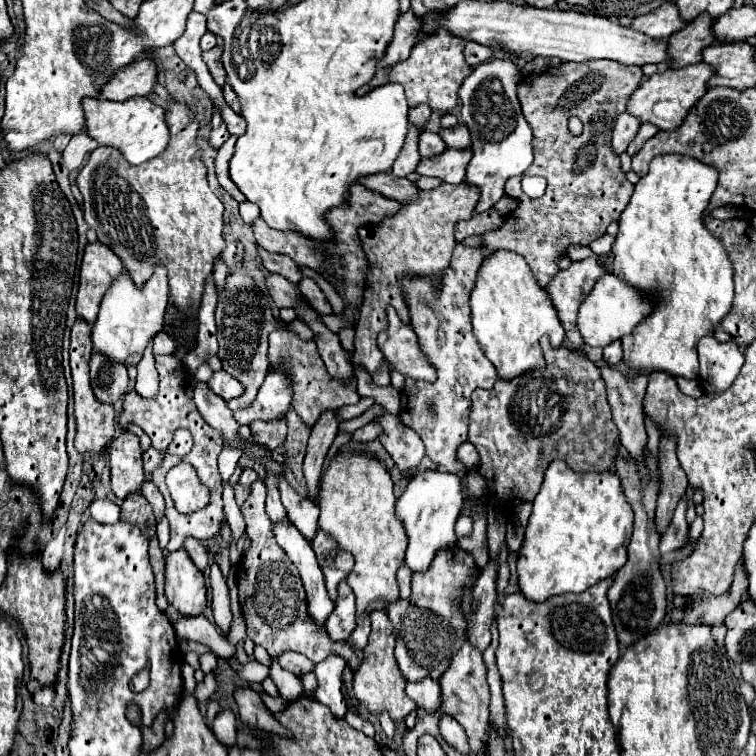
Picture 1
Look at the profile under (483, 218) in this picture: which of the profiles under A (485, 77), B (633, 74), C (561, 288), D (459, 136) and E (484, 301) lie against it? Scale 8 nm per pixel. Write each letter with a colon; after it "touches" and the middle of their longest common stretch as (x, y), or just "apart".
A: touches (484, 211)
B: touches (495, 228)
C: apart
D: apart
E: apart

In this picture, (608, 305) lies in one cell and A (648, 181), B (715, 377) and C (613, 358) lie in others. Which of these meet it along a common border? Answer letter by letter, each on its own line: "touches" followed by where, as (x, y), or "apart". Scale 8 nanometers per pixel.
A: touches (629, 285)
B: apart
C: touches (611, 342)

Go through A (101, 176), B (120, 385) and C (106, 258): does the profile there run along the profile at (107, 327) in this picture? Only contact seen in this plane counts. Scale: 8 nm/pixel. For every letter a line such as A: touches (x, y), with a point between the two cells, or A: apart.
A: touches (150, 277)
B: touches (108, 359)
C: touches (103, 297)

